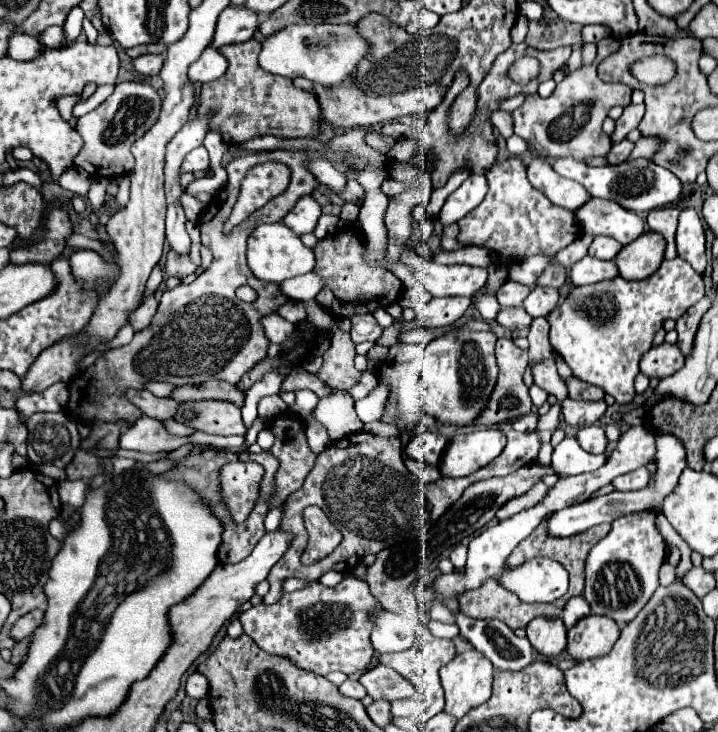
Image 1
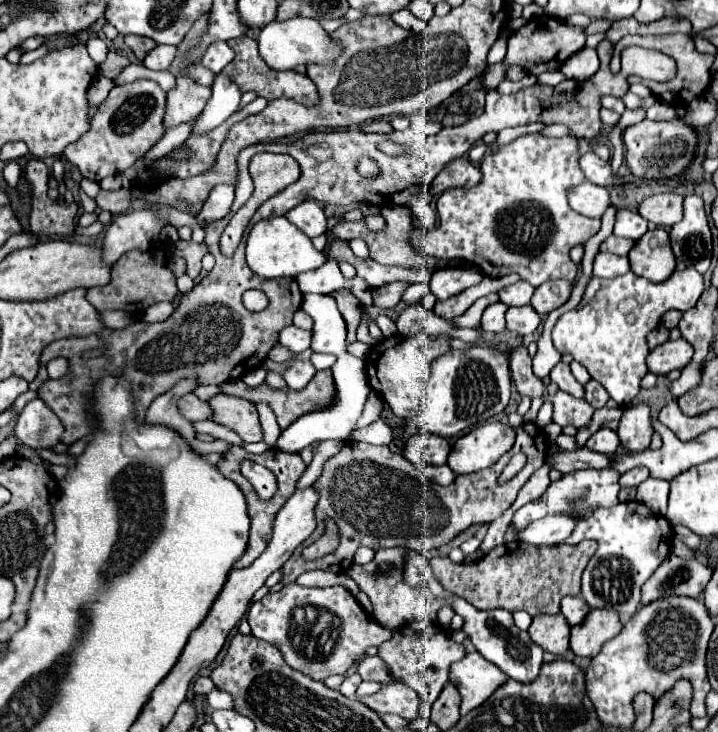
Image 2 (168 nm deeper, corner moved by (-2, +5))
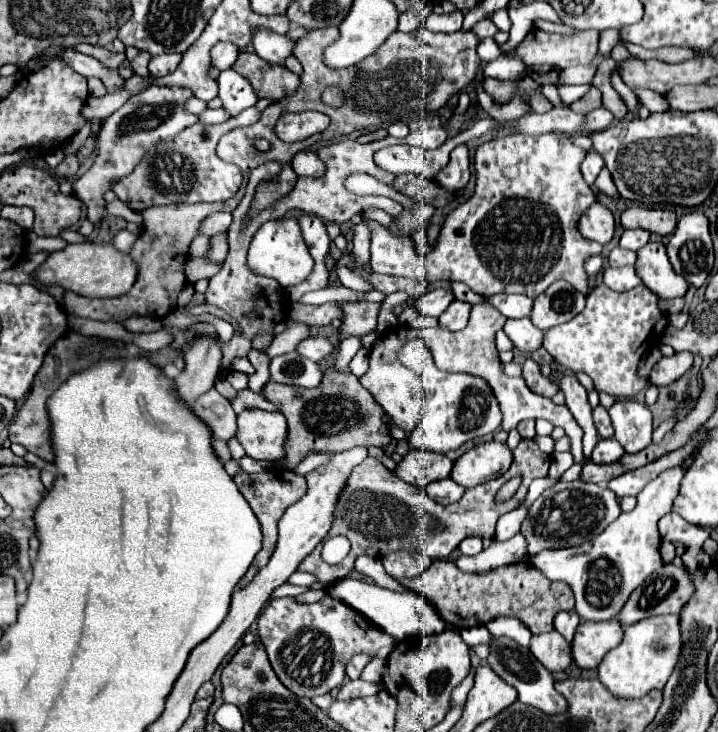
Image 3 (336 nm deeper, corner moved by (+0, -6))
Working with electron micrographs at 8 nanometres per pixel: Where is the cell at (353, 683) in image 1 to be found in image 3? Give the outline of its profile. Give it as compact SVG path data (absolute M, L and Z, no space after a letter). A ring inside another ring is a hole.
M345 681L345 685L339 689L337 699L355 699L355 697L365 697L365 695L377 695L381 691L379 683L367 683L367 681Z

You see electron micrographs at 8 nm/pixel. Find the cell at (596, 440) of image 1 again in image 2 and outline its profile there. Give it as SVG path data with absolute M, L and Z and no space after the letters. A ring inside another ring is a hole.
M599 428L585 444L589 450L595 450L595 452L601 452L601 454L613 454L615 448L619 446L619 438L617 438L617 432L613 432L611 428Z

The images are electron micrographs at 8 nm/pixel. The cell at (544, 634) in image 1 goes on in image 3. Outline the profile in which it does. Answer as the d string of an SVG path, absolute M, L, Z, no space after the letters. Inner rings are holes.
M557 631L543 633L543 635L533 635L529 649L551 673L565 671L573 661L569 643Z

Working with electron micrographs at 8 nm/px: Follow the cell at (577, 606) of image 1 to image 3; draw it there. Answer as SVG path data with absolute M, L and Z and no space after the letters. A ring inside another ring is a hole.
M563 611L555 617L555 631L559 631L567 641L573 641L575 629L581 623L579 615L575 611Z

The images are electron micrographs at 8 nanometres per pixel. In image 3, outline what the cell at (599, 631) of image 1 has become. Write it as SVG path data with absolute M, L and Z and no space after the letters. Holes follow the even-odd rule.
M617 619L611 621L583 621L571 643L573 661L581 669L597 669L605 653L617 647L623 639L623 629Z

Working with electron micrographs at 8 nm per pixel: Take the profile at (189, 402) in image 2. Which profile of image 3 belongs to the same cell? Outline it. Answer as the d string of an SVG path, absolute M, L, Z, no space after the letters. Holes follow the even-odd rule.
M215 386L193 403L193 411L211 427L213 439L227 441L235 437L235 431L237 431L235 411L231 403L217 393Z

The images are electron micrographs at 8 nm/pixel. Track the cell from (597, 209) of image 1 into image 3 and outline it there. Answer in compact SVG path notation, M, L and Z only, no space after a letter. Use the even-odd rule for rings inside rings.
M629 229L629 231L623 231L619 247L629 249L629 251L639 251L643 245L647 245L649 237L651 237L651 233L645 229Z

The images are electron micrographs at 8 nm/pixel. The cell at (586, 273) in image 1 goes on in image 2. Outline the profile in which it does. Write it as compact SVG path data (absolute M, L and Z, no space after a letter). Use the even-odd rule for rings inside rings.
M599 252L593 262L593 276L597 276L597 278L615 278L615 276L627 274L629 270L631 270L629 258L623 258L623 256Z

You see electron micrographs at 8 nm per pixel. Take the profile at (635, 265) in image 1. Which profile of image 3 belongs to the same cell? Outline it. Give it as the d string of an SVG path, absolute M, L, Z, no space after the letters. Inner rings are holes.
M649 241L643 249L637 253L635 263L637 275L643 279L643 283L659 297L659 299L673 299L673 297L685 297L689 283L675 275L665 245L661 241Z

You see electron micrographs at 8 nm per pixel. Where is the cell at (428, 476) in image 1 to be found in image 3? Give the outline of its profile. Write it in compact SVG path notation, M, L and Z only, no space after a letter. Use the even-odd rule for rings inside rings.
M441 479L439 483L431 483L427 487L427 493L431 495L431 499L435 499L439 505L451 505L451 503L457 503L463 493L465 493L465 487L457 485L455 481L451 479Z

